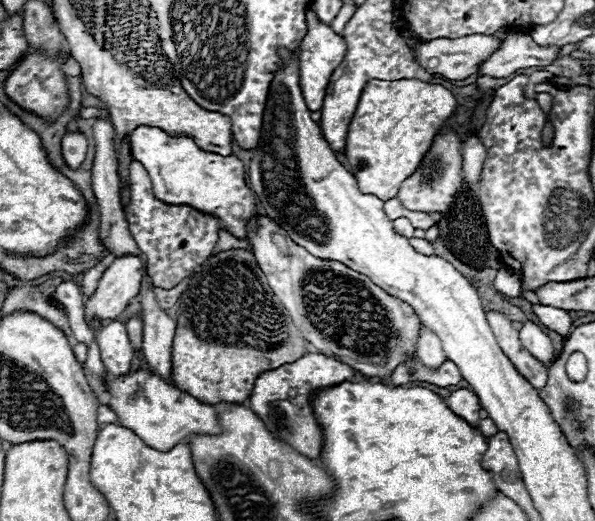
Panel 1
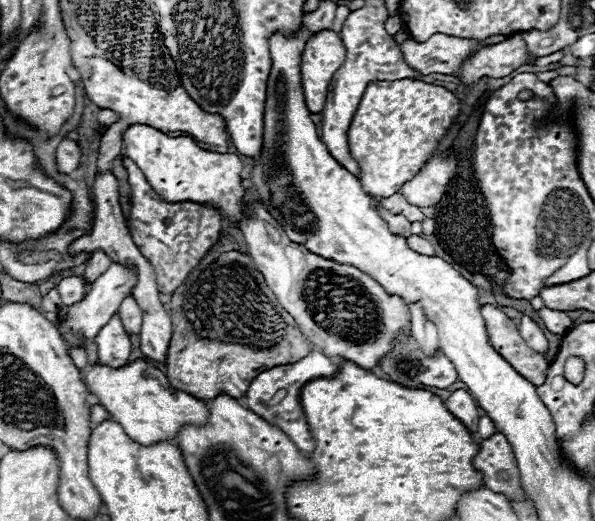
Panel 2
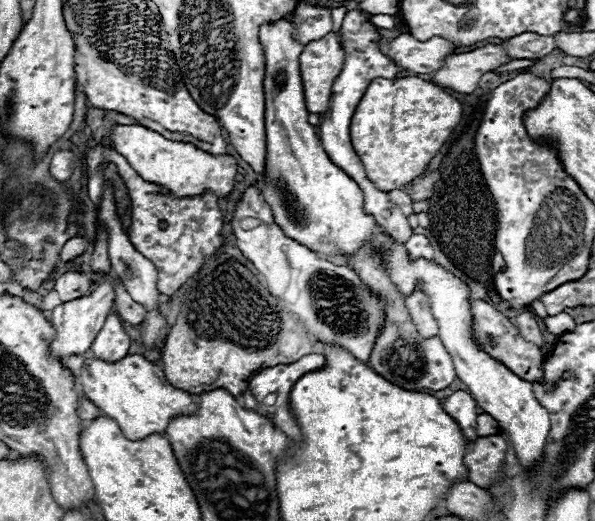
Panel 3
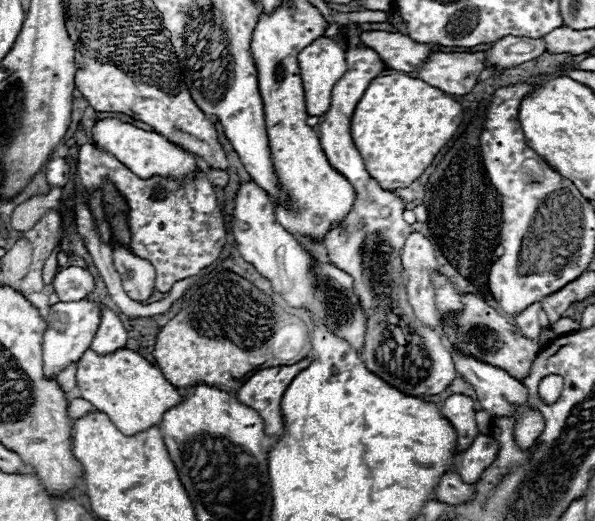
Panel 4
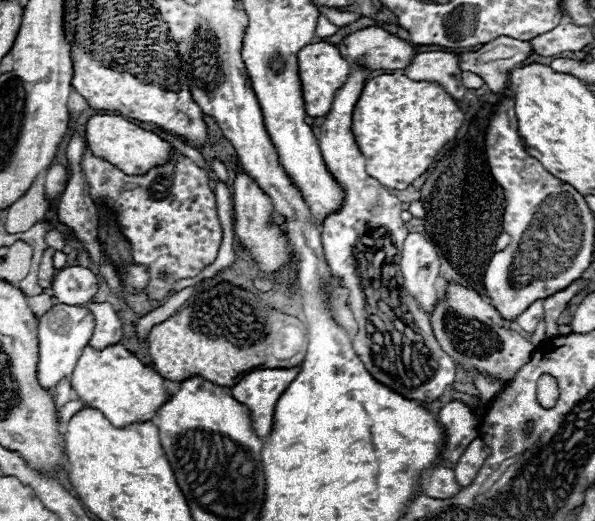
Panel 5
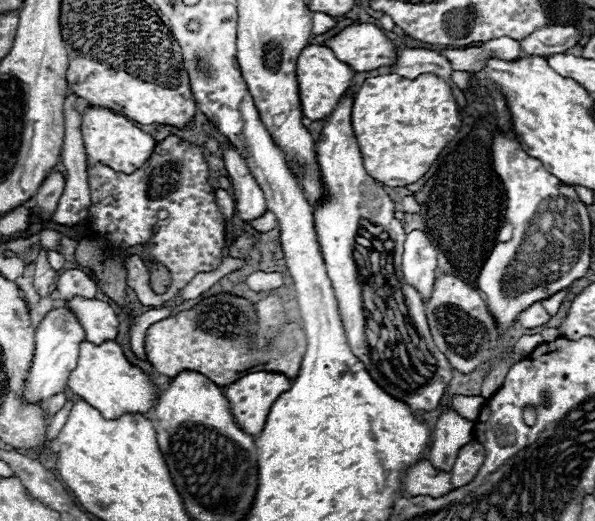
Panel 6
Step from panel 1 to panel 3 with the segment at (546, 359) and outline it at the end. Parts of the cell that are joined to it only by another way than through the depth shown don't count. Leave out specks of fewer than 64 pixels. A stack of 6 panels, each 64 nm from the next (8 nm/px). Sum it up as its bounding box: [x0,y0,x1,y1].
[516,310,542,346]

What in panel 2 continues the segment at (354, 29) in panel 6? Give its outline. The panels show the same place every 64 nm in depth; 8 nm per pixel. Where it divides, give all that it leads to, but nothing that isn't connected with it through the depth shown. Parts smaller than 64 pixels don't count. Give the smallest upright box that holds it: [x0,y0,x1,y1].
[400,34,480,74]

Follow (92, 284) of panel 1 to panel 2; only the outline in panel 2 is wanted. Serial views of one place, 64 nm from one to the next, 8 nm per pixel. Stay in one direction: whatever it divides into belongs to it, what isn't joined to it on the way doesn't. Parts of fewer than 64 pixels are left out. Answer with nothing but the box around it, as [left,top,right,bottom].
[84,250,112,284]

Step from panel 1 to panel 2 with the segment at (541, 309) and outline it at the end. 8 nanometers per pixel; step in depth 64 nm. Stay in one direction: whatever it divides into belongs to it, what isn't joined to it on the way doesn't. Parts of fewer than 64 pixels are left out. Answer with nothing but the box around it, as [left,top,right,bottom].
[538,308,574,336]

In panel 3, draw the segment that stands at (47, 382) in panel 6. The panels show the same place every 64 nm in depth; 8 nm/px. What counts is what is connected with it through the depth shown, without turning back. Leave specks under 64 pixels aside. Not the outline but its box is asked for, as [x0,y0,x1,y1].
[48,278,114,360]

